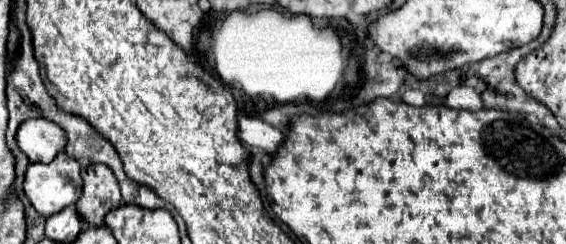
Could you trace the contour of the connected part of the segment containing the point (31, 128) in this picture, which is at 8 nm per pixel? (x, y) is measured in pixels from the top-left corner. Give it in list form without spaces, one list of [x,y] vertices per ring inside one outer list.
[[[34,119],[18,127],[16,143],[30,163],[48,163],[62,151],[66,137],[62,137],[62,129],[52,121]]]

